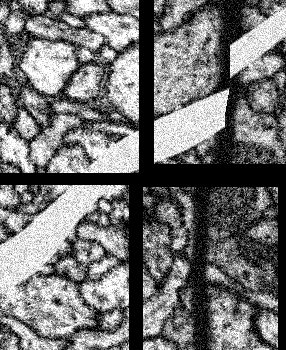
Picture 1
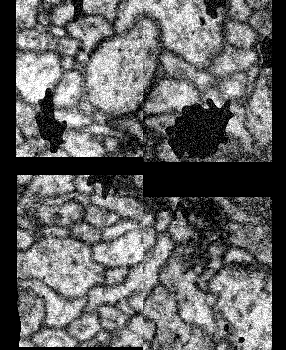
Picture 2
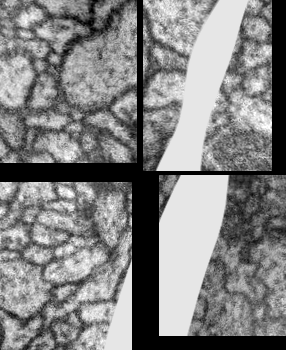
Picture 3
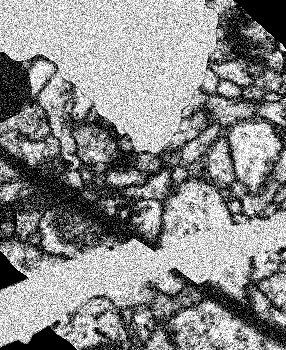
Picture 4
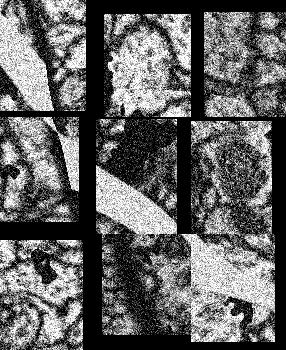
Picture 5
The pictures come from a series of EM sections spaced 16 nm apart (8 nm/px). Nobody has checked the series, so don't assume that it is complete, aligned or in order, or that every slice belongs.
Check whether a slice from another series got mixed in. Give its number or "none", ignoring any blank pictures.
none

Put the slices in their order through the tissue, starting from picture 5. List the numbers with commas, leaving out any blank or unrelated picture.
5, 4, 3, 2, 1

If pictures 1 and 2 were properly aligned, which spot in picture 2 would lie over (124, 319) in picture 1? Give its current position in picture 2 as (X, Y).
(132, 274)

